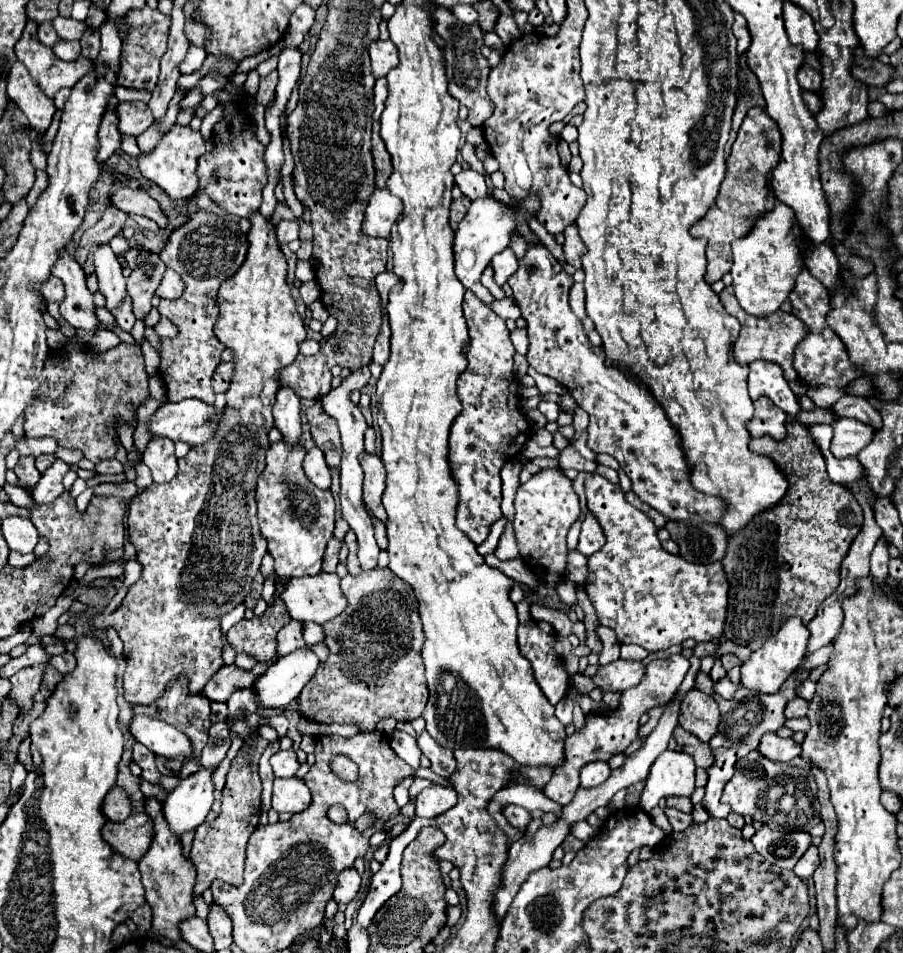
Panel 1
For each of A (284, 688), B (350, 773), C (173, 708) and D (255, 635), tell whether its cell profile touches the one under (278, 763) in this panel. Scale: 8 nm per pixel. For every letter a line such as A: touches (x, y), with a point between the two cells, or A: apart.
A: apart
B: apart
C: apart
D: apart

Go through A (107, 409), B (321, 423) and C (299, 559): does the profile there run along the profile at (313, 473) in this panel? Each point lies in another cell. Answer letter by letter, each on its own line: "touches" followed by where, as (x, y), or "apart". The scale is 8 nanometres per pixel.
A: apart
B: touches (323, 455)
C: touches (308, 477)

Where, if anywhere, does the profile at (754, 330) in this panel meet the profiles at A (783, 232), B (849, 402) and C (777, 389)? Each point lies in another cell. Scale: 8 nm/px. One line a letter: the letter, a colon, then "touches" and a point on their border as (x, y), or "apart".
A: touches (745, 310)
B: apart
C: touches (773, 363)

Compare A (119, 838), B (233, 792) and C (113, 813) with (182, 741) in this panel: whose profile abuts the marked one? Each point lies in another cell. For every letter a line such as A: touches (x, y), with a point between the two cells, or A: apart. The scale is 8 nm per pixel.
A: apart
B: apart
C: apart

